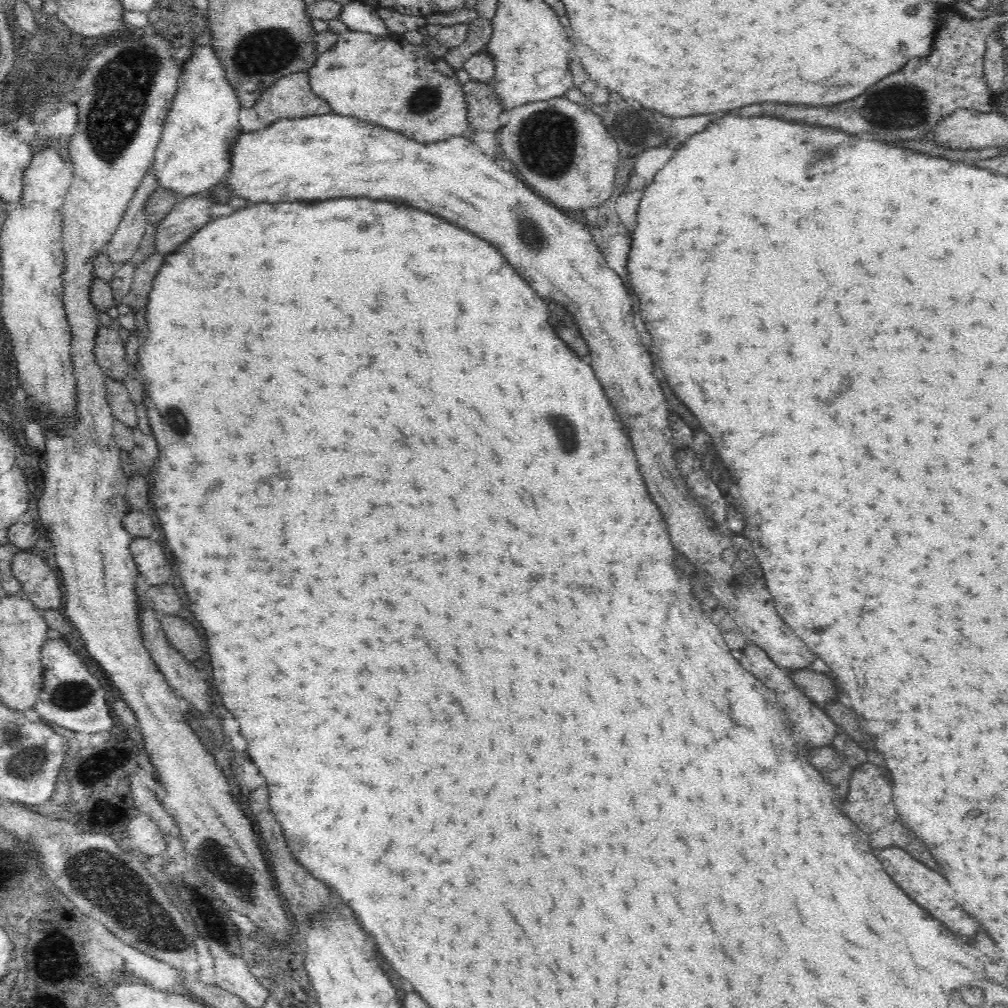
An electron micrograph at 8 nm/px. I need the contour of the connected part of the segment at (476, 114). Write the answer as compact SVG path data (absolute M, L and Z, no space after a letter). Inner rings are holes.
M471 78L463 84L463 91L468 103L468 122L471 131L496 131L501 128L500 114L505 108L494 91L492 80L479 81Z

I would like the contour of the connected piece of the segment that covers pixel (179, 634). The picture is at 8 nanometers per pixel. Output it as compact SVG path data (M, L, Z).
M161 616L161 626L164 629L165 637L184 658L192 663L200 660L204 654L202 638L198 636L196 628L180 617Z

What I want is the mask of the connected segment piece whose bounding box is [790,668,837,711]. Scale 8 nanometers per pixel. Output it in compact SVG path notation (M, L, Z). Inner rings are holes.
M809 668L794 670L790 676L796 686L823 711L830 702L837 700L836 686L828 676L822 676L822 673Z

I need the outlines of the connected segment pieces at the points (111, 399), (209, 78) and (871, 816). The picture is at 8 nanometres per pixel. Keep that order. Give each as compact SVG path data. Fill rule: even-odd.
M107 378L104 384L107 400L115 420L120 420L130 429L137 428L136 406L132 403L132 398L124 383Z
M194 38L193 42L198 49L194 56L183 64L178 92L176 92L172 110L168 112L168 118L164 122L161 140L153 160L153 173L156 175L157 186L182 198L208 193L212 186L216 186L225 178L231 165L229 157L231 146L242 132L242 126L239 123L241 106L235 90L225 79L223 66L211 46L204 47L196 44L195 41Z
M864 764L864 766L851 770L849 793L842 806L842 812L854 824L864 824L864 828L868 828L868 836L872 836L872 848L892 848L894 844L896 848L902 848L908 854L912 854L922 864L940 872L940 866L936 864L932 854L926 850L922 840L916 840L912 832L904 832L904 828L900 828L900 820L896 820L896 808L892 808L892 782L888 780L888 770L873 764Z

